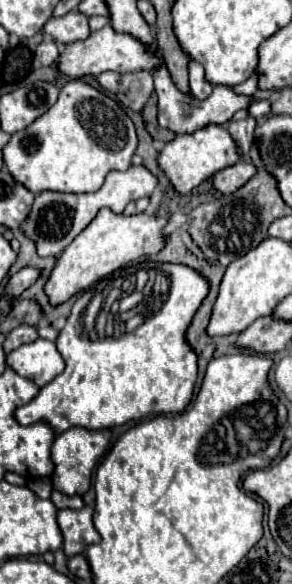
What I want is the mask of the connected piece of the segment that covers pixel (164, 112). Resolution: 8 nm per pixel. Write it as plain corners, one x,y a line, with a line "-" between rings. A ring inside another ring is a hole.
161,63
161,65
157,65
157,67
153,69
153,79
155,79
155,93
157,93
157,97
159,97
159,117
157,117
157,119
159,119
159,125
165,127
165,129
169,129
169,131
173,131
173,133
179,133
179,135
183,135
183,133
195,133
195,131
199,131
199,129
205,129
205,127
211,125
211,123
223,125
223,123
227,123
239,109
245,109
245,107
249,107
249,103
251,103
251,97
235,95
235,93
231,91
231,87
223,87
223,85
213,87
211,97
205,99
205,101
197,101
197,99
193,99
193,97
187,97
187,95
183,95
183,93
175,87
175,83
173,83
173,79
171,79
171,75
169,75
165,63

